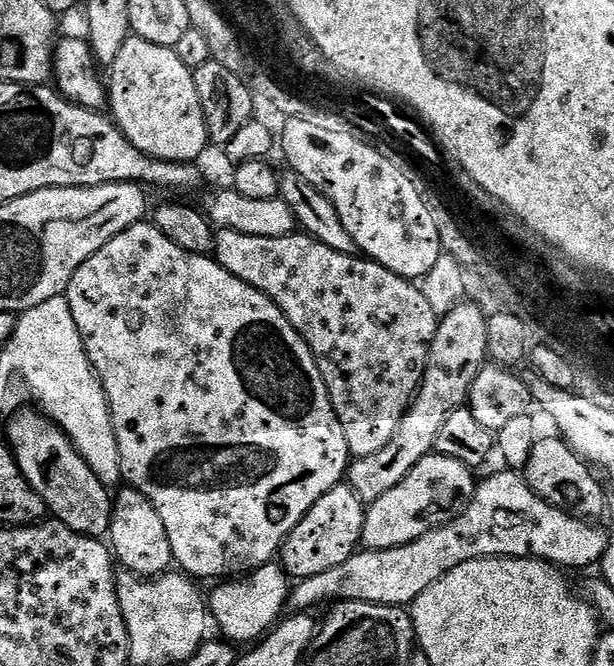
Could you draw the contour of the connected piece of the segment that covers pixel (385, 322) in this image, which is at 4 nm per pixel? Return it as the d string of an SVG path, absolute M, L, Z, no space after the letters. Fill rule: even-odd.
M221 228L216 232L214 258L222 267L230 270L230 274L234 274L234 278L242 278L242 282L254 286L262 294L269 296L278 306L278 310L282 310L282 314L286 314L290 326L294 326L294 330L298 330L298 334L304 339L306 346L310 346L318 370L326 382L326 390L332 399L334 414L338 414L338 422L342 422L342 430L346 434L349 453L353 457L359 458L370 454L378 454L378 450L382 450L382 446L390 446L390 438L394 438L402 418L408 413L408 407L412 405L416 393L420 391L420 385L424 383L424 370L428 366L430 346L434 342L434 334L438 323L438 317L423 296L421 289L413 281L406 280L403 276L386 270L375 260L367 259L363 255L351 256L350 254L338 253L337 250L332 250L316 240L315 237L307 234L266 238L255 237L251 234L238 234L238 230Z

